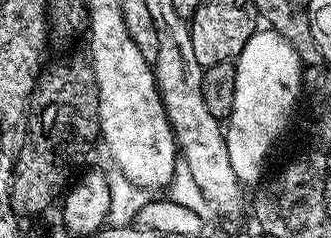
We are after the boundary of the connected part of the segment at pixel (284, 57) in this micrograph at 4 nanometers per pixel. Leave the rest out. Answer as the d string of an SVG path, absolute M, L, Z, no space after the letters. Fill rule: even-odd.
M270 28L260 29L254 34L239 54L235 62L237 96L233 96L233 112L226 123L225 133L229 160L241 184L258 183L264 177L263 165L275 141L286 132L291 122L291 113L299 102L299 93L304 93L304 69L299 53Z

